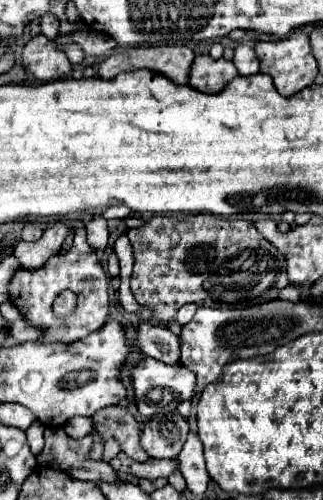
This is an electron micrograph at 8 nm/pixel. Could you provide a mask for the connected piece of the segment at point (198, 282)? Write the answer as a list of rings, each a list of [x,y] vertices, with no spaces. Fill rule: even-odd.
[[[191,215],[187,219],[175,217],[151,217],[141,227],[127,233],[133,247],[133,273],[131,293],[137,303],[153,309],[157,321],[171,321],[179,307],[185,303],[197,303],[213,309],[241,309],[261,305],[279,297],[281,289],[289,285],[285,271],[285,255],[281,269],[281,251],[273,247],[249,221],[215,219],[215,215]]]

